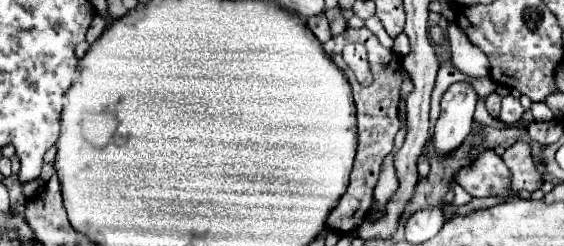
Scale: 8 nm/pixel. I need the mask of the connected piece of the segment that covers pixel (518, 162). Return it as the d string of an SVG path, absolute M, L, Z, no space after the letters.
M518 140L512 146L508 146L502 160L506 162L506 166L512 172L512 188L516 192L520 192L520 190L534 192L534 190L542 188L544 178L534 168L534 160L530 156L530 144L528 142Z

